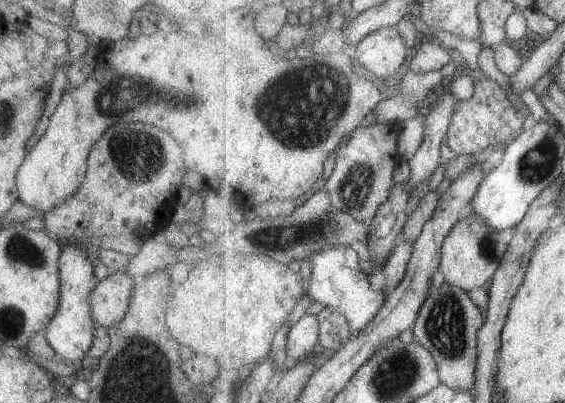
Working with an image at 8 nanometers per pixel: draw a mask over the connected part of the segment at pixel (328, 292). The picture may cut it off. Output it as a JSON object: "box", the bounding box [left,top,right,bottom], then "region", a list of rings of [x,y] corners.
{"box":[307,247,388,337],"region":[[[351,247],[325,249],[312,254],[309,260],[311,269],[307,295],[325,307],[333,307],[343,313],[349,320],[354,337],[359,335],[387,302],[388,294],[374,288],[370,275],[361,270],[359,256]]]}

